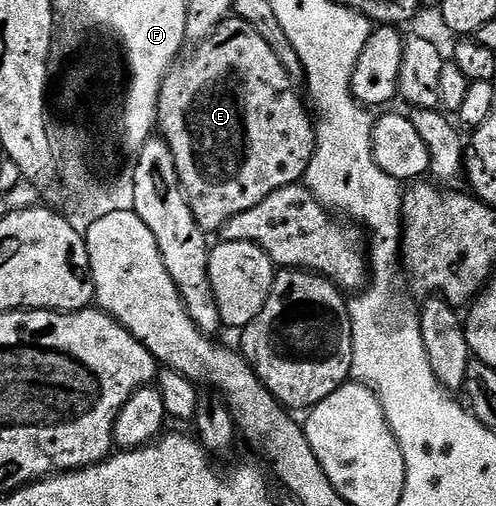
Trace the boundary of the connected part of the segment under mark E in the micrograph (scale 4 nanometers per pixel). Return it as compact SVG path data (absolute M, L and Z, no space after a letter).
M231 16L216 28L216 32L212 32L212 36L202 39L193 49L190 58L183 57L177 65L166 73L166 79L160 88L160 96L158 97L157 129L172 152L176 172L180 176L180 184L184 188L186 199L192 208L192 216L196 216L196 224L201 230L218 232L221 231L222 226L229 218L252 208L256 204L260 204L260 200L272 196L272 192L276 192L285 186L301 183L306 177L306 169L308 164L312 164L312 156L318 147L318 132L311 111L310 114L306 111L307 103L304 98L304 103L302 103L301 96L294 91L296 82L290 78L284 65L280 64L280 60L276 58L272 48L268 46L264 37L256 32L256 28L252 24L246 23L237 16Z

